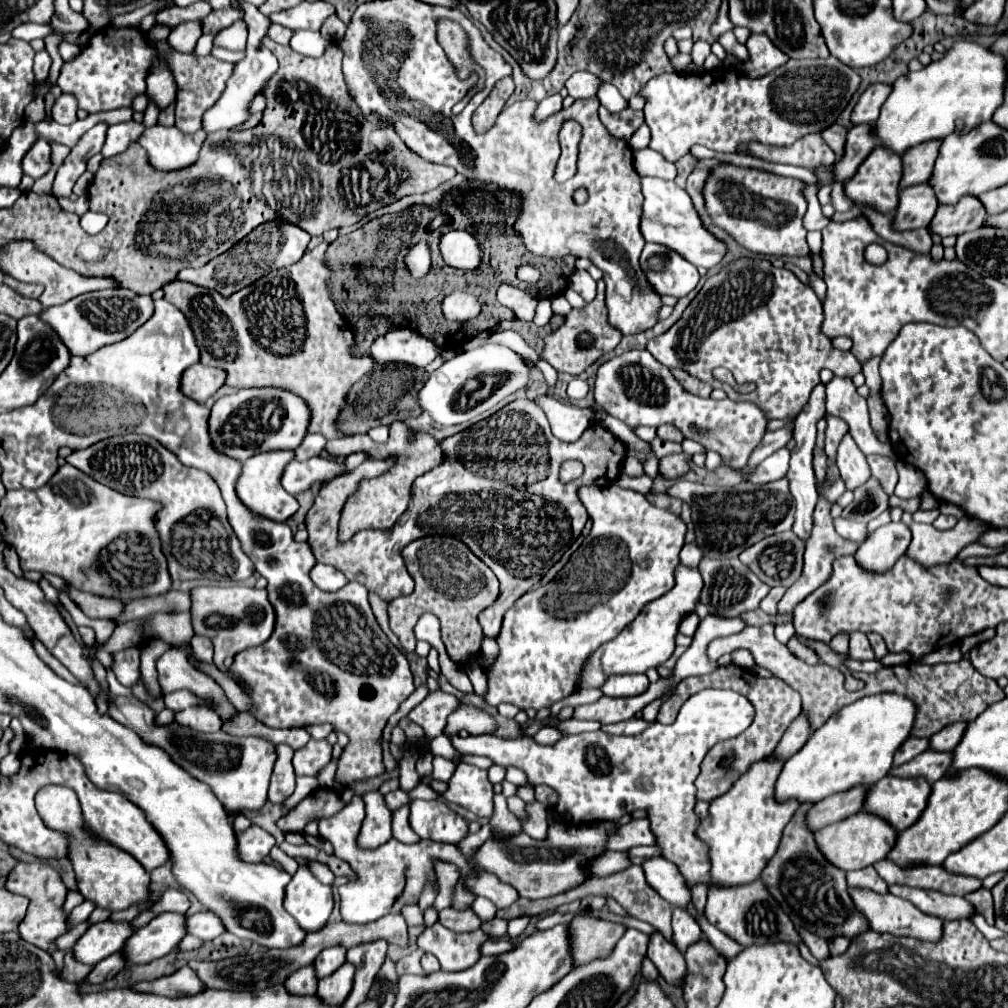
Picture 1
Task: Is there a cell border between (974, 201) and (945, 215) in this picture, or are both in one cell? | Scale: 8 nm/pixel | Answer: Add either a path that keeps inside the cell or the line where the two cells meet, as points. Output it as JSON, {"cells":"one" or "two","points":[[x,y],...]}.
{"cells":"one","points":[[949,219]]}

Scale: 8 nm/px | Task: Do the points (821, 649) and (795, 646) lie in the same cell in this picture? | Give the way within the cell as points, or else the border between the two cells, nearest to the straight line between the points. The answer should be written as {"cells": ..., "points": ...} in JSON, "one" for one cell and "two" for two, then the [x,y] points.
{"cells":"two","points":[[797,635],[797,637],[805,645],[808,645],[812,650],[814,650],[814,652],[816,652],[817,657],[819,658],[819,663]]}

